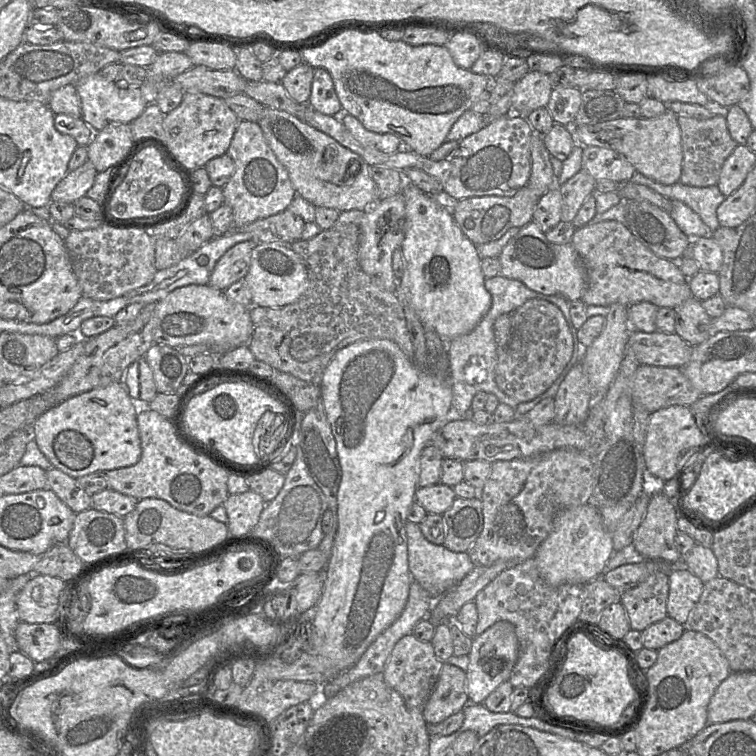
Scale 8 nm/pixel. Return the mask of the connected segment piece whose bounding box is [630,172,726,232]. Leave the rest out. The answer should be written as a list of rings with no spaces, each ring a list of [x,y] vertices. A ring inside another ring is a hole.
[[[636,172],[631,182],[647,186],[670,200],[678,200],[690,207],[702,221],[714,232],[720,226],[716,210],[726,199],[717,185],[694,187],[677,182],[665,185]]]

